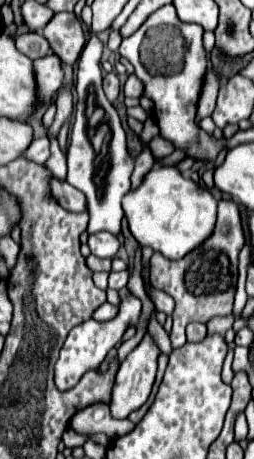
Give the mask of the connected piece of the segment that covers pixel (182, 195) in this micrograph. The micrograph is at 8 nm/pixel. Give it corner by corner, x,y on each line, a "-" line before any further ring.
174,166
150,170
140,188
124,196
122,208
138,244
150,246
152,250
174,260
184,258
190,250
194,250
194,246
200,246
206,238
210,238
218,214
218,202
210,190
198,186
190,178
184,178

